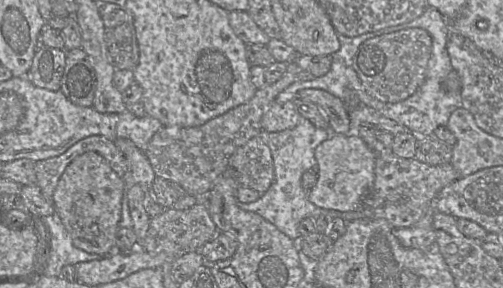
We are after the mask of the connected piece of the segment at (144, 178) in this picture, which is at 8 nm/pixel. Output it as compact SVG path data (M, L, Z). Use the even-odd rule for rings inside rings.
M117 138L114 143L127 160L127 171L122 177L126 188L139 184L150 190L156 175L145 154L129 139Z

